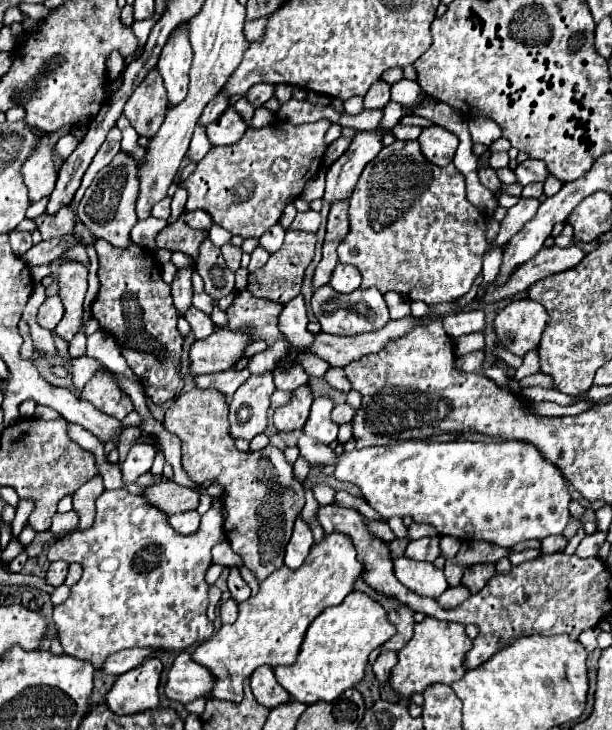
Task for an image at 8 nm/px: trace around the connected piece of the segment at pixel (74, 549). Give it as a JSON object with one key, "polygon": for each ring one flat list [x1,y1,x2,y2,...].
{"polygon":[[124,488,104,490,96,500,96,510,98,514,90,528,64,536,48,550,50,562,78,563,84,570,82,578,70,588,68,600,54,608,54,622,64,652,78,660,88,660,94,668,102,668,106,656,126,648,154,646,164,650,186,650,208,640,214,634,214,626,206,618,210,586,204,576,212,564,210,550,225,539,221,512,210,508,201,516,198,532,182,536,168,524,164,512]]}

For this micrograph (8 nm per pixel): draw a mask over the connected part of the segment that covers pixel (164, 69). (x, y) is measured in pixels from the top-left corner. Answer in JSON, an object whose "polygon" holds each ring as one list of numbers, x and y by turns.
{"polygon":[[176,28,158,60,158,70,164,78,170,108,178,106,188,94,190,64,192,64,192,48,188,40,188,30]]}

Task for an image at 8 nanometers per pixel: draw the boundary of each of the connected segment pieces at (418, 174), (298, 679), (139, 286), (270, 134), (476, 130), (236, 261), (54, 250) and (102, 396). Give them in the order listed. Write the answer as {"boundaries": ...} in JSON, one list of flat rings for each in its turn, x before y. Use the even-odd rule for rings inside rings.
{"boundaries":[[[394,142,378,152,358,180,348,208,350,232,338,246,338,260,360,270,362,290,374,286,382,294,398,292,412,302,422,300,426,304,454,302,472,288,474,280,482,272,482,256,490,248,502,246,506,240,510,240,510,236,520,232,526,220,530,220,538,210,538,204,538,200,530,198,512,206,512,232,498,232,494,240,488,240,486,217,468,202,464,176,452,164,446,168,430,164,422,156,418,142]],[[350,592,342,604,326,608,308,626,296,664,274,668,274,676,302,704,314,704,318,700,332,702,362,680,370,652,382,646,394,632,396,628,386,620,386,610,378,602,370,600,364,592]],[[96,240,94,248,100,262,100,292,92,304,92,316,100,322,102,330,116,338,120,354,126,358,128,368,144,384,146,396,154,404,164,404,176,398,184,388,184,374,178,370,184,336,176,328,178,312,174,312,170,286,162,280,154,252,136,244,122,250,114,248,106,240],[142,328,146,336,142,336]],[[278,120,260,130,248,128,242,140,232,146,212,148,198,162,196,170,182,182,182,188,186,188,188,192,186,212,204,210,210,214,214,224,226,228,230,234,238,234,242,238,260,238,268,228,272,228,278,222,288,200,298,198,306,182,320,170,320,162,326,150,324,134,328,126,330,126,328,120,320,120,316,124,300,124,300,126]],[[480,116,470,120,470,136,472,142,482,142,486,148,490,148,490,144,502,136,502,128,488,116]],[[224,244,222,246,222,256,224,256,224,260,226,260,226,266,230,268,230,270,238,270,240,268,240,256,242,256,242,250,240,248,236,248,236,246,232,246,232,244]],[[62,236,62,238,52,238,52,240,44,240,38,246,32,246,22,260,32,268,32,266,42,266,42,264,50,264,52,260,60,258,62,252,66,252,70,246,76,246,76,238,74,236]],[[108,372,94,374,94,378,82,390,80,398,88,400,100,412,104,412,108,416,114,416,118,420,124,420,126,414,134,410,130,398,118,388,114,376,108,374]]]}

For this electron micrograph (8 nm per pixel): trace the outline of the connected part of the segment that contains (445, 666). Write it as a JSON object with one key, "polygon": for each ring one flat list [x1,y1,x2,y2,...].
{"polygon":[[426,618,414,626,412,640,398,652,398,664,390,672,390,686,400,696,410,700,412,694,424,692,432,684,452,684,466,674,464,656,472,648,472,640,464,634,462,624,440,622]]}

